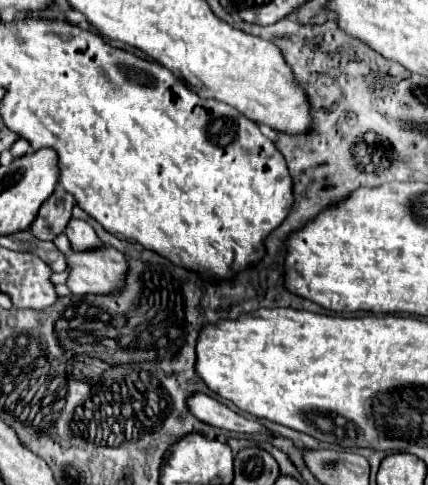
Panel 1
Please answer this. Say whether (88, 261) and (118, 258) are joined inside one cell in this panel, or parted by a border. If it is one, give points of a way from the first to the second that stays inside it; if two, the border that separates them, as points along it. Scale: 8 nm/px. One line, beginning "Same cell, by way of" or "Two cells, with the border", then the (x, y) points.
Same cell, by way of (115, 255)

